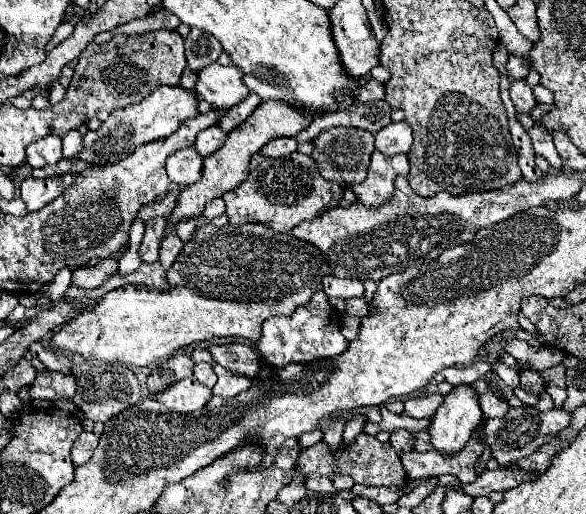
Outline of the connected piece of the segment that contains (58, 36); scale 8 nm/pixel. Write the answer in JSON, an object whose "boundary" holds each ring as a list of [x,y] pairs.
{"boundary":[[[61,23],[54,33],[54,38],[49,42],[48,47],[54,48],[59,45],[62,41],[67,39],[74,30],[74,26],[71,23]]]}

